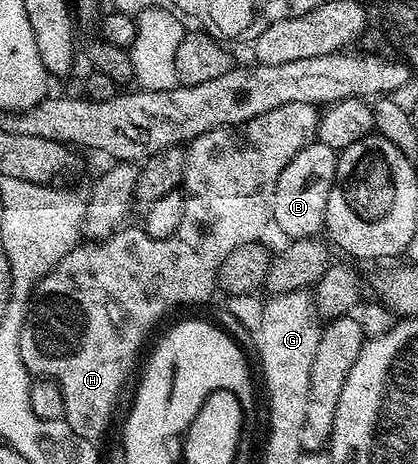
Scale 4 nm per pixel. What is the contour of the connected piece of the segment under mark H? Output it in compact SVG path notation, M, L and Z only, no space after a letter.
M283 103L283 107L275 107L273 111L267 111L263 115L255 115L246 125L234 125L215 131L207 131L203 135L196 137L194 141L188 142L185 149L185 180L183 182L183 192L185 195L185 210L183 211L183 223L179 223L179 231L162 241L151 241L140 239L141 241L117 241L118 239L106 239L103 241L89 241L88 243L77 244L71 252L63 255L59 263L37 284L37 290L29 302L29 310L25 316L25 321L21 324L21 334L19 335L19 355L27 367L30 375L38 378L50 377L63 391L63 407L65 416L63 420L69 424L71 431L83 439L96 442L97 437L101 437L109 429L109 424L113 421L113 412L117 409L117 400L121 397L121 388L125 385L125 380L129 377L129 372L133 369L133 364L137 361L137 352L141 349L141 344L149 337L149 332L161 321L161 316L168 309L173 309L176 305L197 305L200 301L208 299L215 293L217 286L217 272L237 247L243 244L260 242L265 233L265 228L270 228L273 220L273 204L275 203L275 183L279 183L279 175L283 175L283 167L303 151L303 147L312 145L317 136L317 118L319 116L318 106L311 103Z

